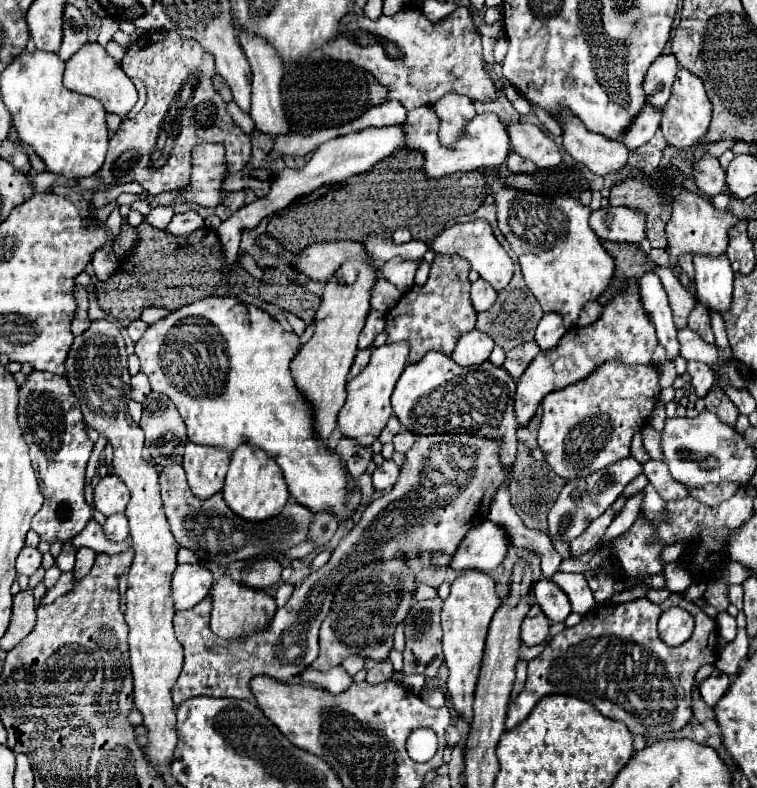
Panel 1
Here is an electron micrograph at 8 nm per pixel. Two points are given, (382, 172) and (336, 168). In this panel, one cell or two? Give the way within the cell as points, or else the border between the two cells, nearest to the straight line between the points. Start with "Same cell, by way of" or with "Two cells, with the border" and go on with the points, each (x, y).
Two cells, with the border (306, 194), (311, 194), (322, 186), (342, 183), (351, 177), (363, 174), (371, 170), (384, 158), (388, 158), (397, 149), (404, 150)

